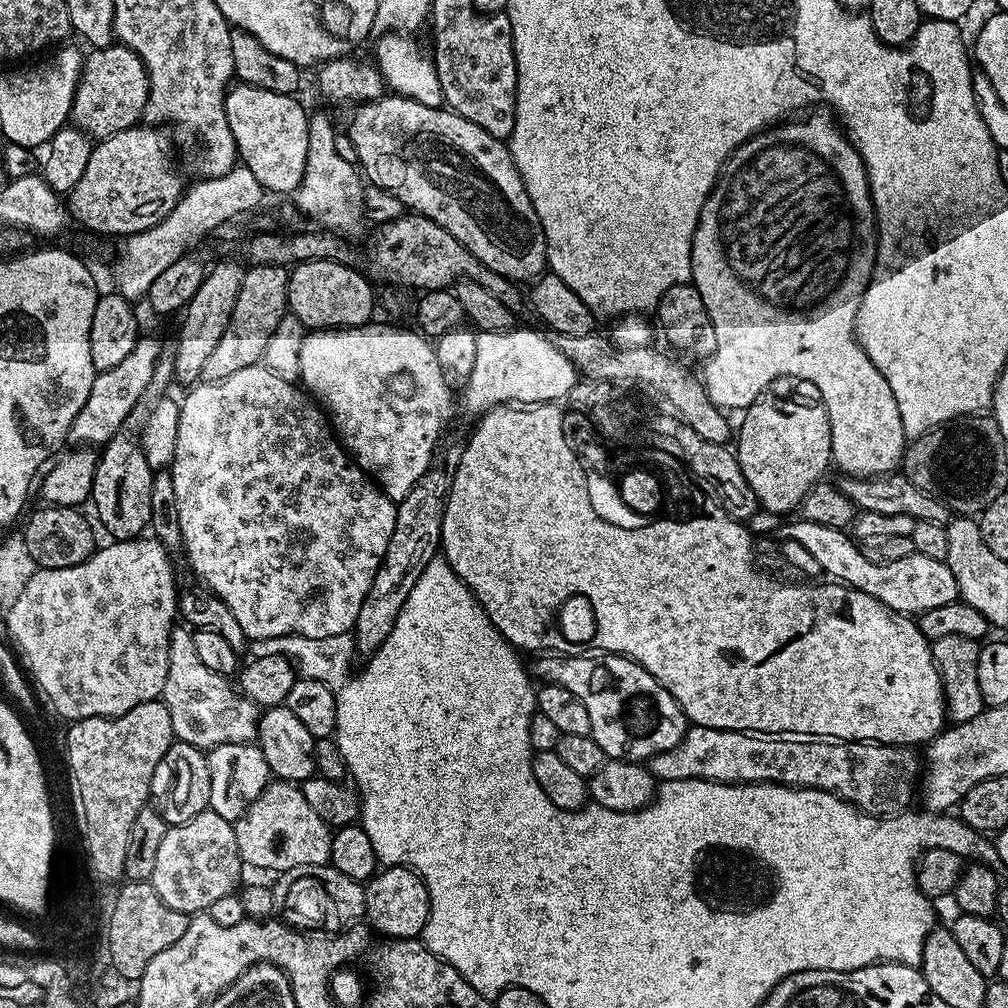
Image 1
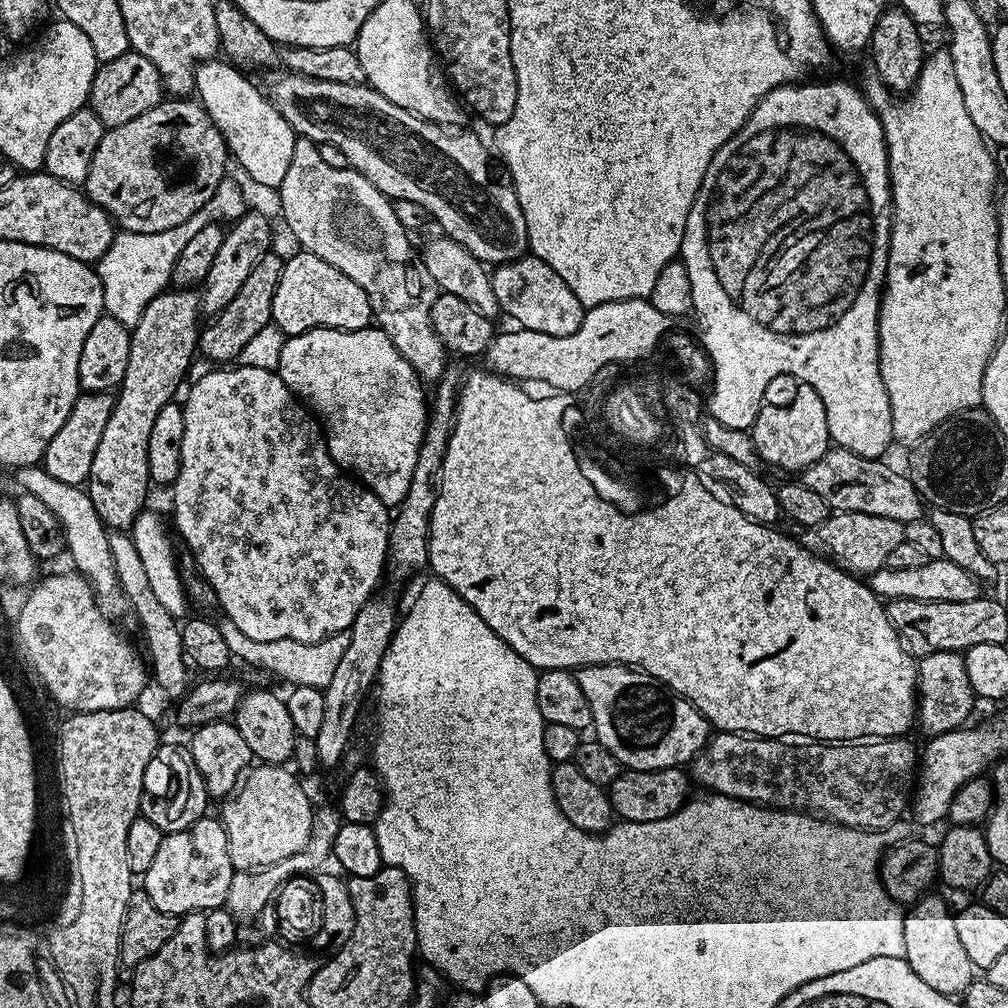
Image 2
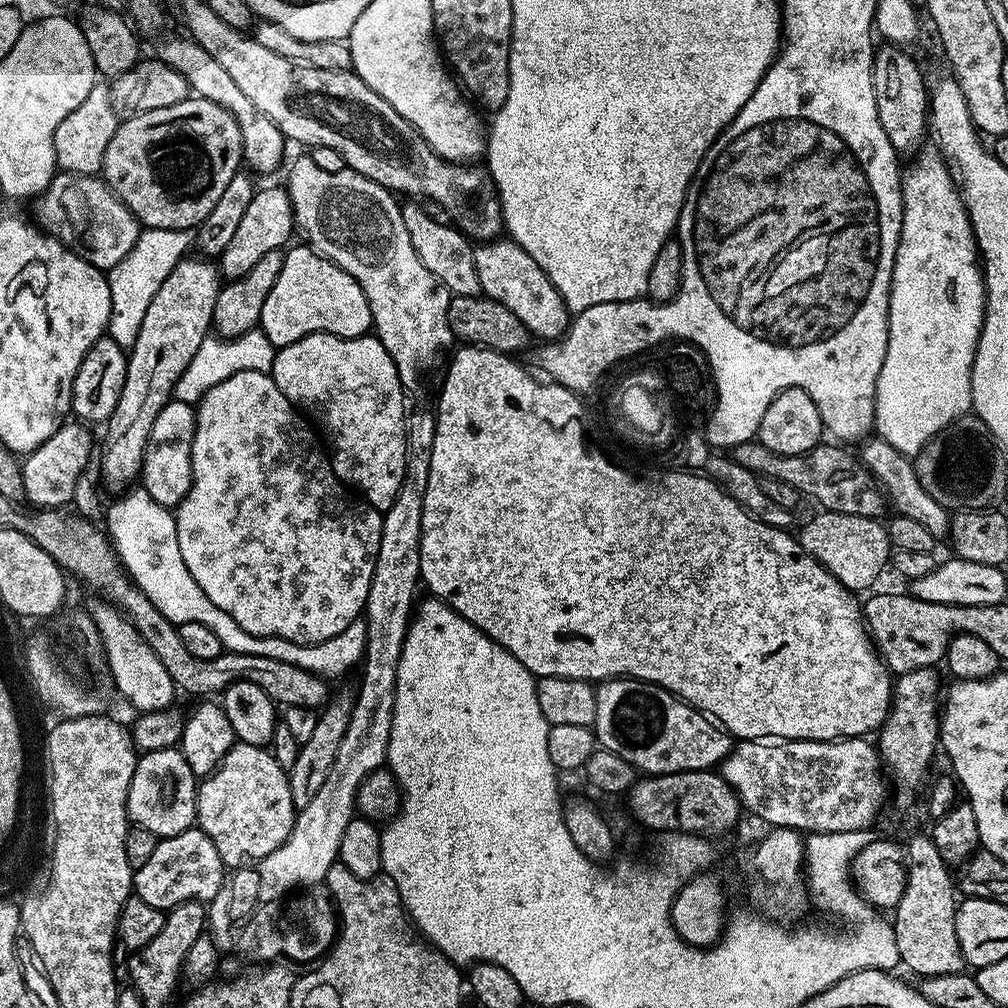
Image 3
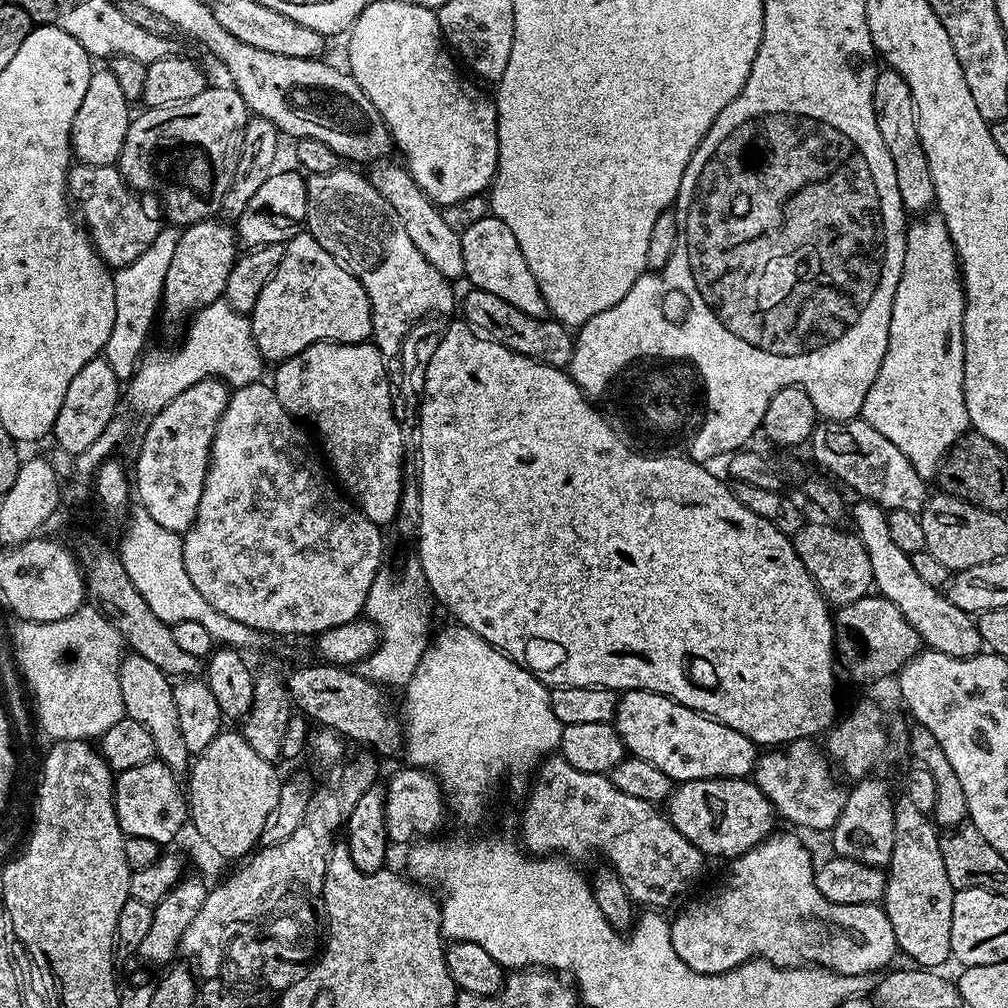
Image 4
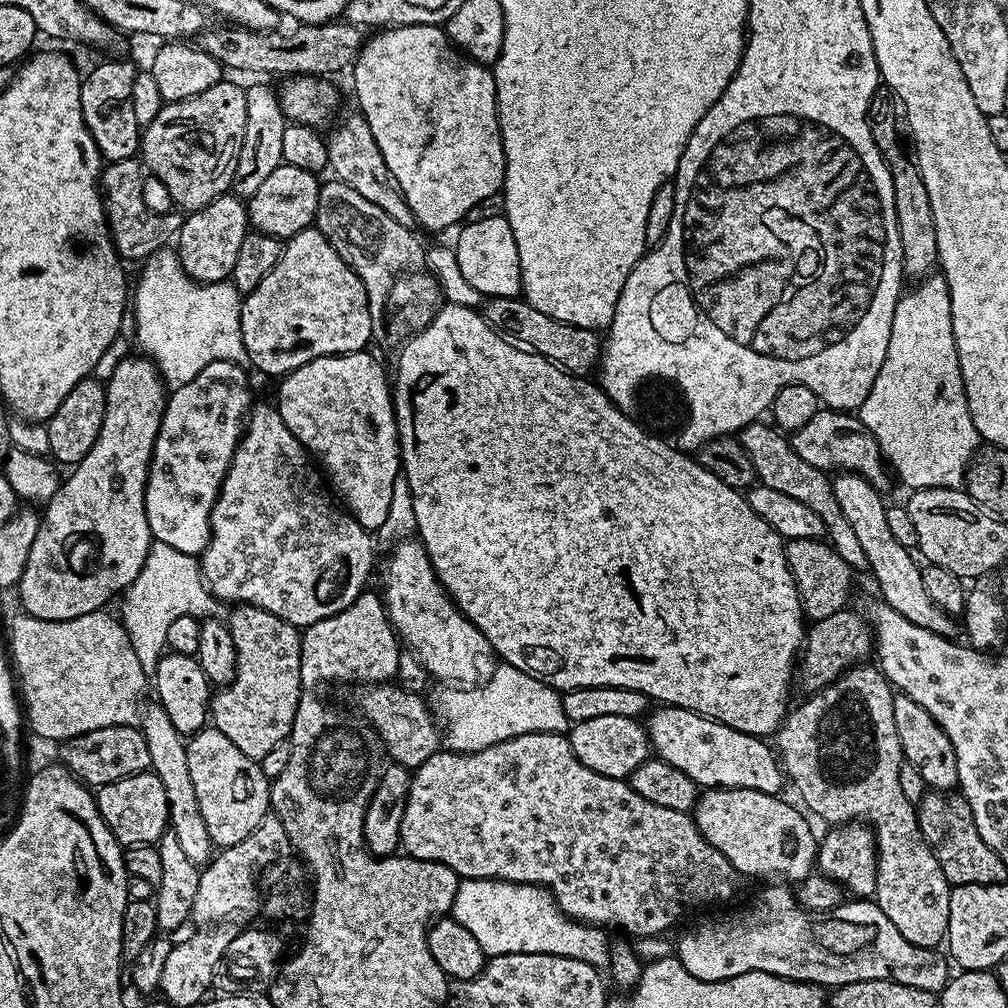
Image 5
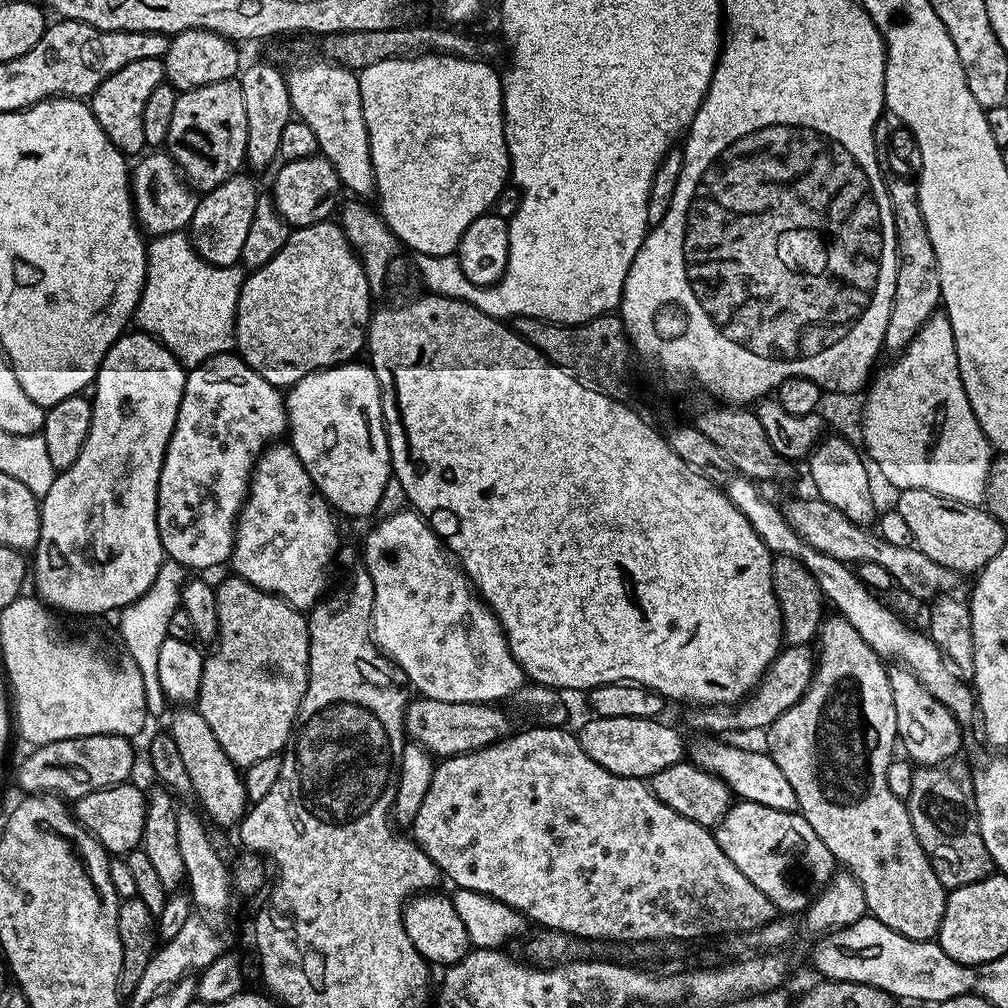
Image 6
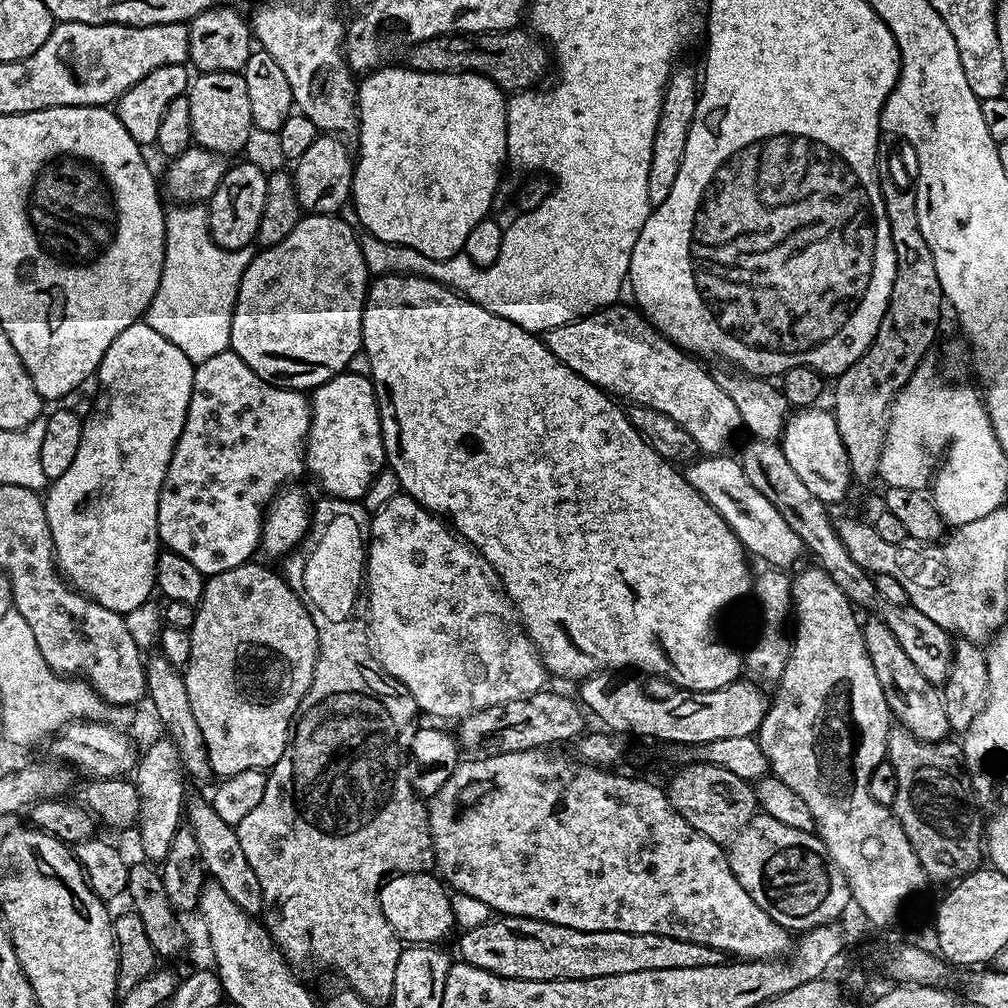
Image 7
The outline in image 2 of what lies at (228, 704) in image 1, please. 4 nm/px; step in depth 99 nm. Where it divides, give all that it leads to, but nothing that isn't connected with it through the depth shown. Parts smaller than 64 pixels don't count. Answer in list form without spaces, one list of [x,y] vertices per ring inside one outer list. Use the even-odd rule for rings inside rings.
[[[115,556],[114,570],[118,574],[118,582],[122,586],[122,590],[128,599],[128,606],[131,615],[136,615],[136,620],[140,623],[140,628],[144,631],[144,640],[148,643],[147,659],[150,661],[150,676],[153,681],[160,683],[160,688],[168,696],[183,697],[184,693],[190,688],[190,679],[188,680],[189,665],[184,657],[184,647],[182,646],[182,638],[180,637],[180,624],[177,617],[170,614],[170,610],[166,610],[166,606],[162,606],[162,602],[158,602],[158,597],[154,594],[154,590],[150,590],[150,581],[146,579],[146,569],[142,567],[142,558],[136,556]]]

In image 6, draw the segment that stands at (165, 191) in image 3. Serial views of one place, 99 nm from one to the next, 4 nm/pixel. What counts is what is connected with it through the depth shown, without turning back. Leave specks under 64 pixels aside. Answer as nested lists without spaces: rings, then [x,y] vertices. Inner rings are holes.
[[[239,79],[210,82],[210,86],[179,93],[174,118],[170,118],[166,151],[184,179],[201,193],[237,175],[246,164],[246,102],[242,102]]]

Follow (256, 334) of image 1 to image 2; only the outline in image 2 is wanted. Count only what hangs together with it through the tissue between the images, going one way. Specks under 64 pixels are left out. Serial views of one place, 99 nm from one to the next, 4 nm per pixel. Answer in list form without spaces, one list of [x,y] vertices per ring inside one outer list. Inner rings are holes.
[[[269,250],[260,257],[260,261],[250,270],[246,282],[234,294],[230,306],[226,306],[214,319],[207,323],[200,334],[198,352],[201,357],[215,362],[232,362],[242,354],[242,350],[258,330],[262,330],[272,323],[272,307],[274,294],[278,290],[278,282],[282,278],[285,257],[279,256],[276,250]]]

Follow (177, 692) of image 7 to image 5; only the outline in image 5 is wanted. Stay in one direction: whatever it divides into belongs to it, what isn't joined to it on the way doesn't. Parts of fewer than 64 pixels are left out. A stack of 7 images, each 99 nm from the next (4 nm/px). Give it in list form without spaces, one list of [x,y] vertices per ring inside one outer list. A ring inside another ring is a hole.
[[[205,726],[198,732],[193,732],[187,741],[188,749],[186,750],[186,759],[190,761],[190,778],[194,781],[194,791],[198,794],[198,806],[202,810],[202,818],[206,822],[206,830],[210,833],[213,845],[217,849],[229,848],[234,846],[234,842],[242,842],[242,838],[246,838],[258,826],[258,822],[262,822],[264,816],[269,815],[270,801],[272,799],[272,789],[270,787],[270,779],[263,773],[261,765],[255,760],[246,758],[246,754],[242,754],[242,750],[238,750],[238,746],[234,746],[234,742],[230,742],[227,732],[219,732],[215,726]]]

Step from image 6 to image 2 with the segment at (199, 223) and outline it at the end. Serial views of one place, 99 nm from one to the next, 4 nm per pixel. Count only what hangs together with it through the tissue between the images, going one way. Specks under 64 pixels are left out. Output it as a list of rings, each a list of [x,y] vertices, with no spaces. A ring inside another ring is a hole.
[[[173,287],[159,292],[146,306],[142,318],[131,329],[130,358],[126,362],[124,383],[114,396],[110,422],[102,433],[102,442],[94,450],[87,494],[108,528],[131,529],[132,523],[145,511],[150,489],[148,443],[154,421],[167,404],[173,403],[180,383],[185,383],[188,370],[198,352],[202,331],[202,300],[191,288]]]

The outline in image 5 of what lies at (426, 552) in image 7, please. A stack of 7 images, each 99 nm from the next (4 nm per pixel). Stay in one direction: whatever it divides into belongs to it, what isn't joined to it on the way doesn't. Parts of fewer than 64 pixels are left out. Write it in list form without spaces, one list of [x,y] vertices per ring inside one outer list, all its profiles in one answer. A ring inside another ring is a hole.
[[[416,538],[403,540],[387,556],[382,599],[388,610],[388,621],[407,651],[415,656],[433,681],[440,680],[436,682],[448,686],[483,684],[496,668],[498,657],[490,642],[486,642],[482,630],[460,613],[448,591],[440,584],[424,545]]]

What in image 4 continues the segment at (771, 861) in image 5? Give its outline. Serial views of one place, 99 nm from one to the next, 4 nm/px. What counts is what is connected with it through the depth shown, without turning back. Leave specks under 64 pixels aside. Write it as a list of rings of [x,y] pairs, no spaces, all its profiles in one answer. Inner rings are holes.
[[[710,778],[677,783],[666,801],[666,815],[674,830],[698,846],[708,858],[741,856],[774,832],[772,803],[748,778]]]

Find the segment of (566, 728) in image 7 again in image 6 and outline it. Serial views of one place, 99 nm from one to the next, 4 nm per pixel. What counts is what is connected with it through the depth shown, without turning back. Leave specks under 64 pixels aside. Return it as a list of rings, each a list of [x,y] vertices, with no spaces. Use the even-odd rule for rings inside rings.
[[[420,696],[413,699],[405,711],[404,731],[411,743],[420,744],[433,757],[465,756],[467,752],[496,744],[513,731],[507,714],[500,708],[495,703],[438,702],[434,698]]]

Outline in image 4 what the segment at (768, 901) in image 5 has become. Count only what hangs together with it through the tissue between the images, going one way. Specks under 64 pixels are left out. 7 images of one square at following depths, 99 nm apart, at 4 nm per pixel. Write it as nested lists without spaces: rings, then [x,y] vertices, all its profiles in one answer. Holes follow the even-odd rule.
[[[779,832],[735,857],[729,863],[732,865],[724,881],[709,896],[690,901],[676,917],[671,917],[668,929],[674,954],[698,974],[722,974],[755,959],[768,960],[779,968],[829,968],[843,976],[876,974],[887,969],[898,956],[898,949],[894,926],[890,926],[883,907],[880,904],[835,904],[830,898],[822,898],[816,885],[814,860],[812,864],[807,846],[796,836]]]

